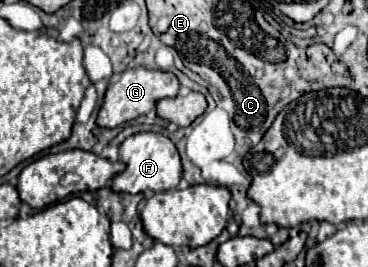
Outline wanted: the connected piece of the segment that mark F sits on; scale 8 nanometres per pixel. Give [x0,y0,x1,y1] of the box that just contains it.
[113,132,181,194]

